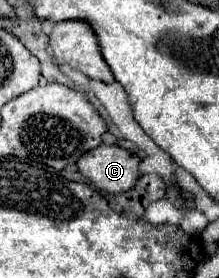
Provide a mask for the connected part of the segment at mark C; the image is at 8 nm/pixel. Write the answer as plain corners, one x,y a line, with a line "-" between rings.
100,145
84,153
78,161
80,173
104,193
126,193
138,177
140,157
118,145

